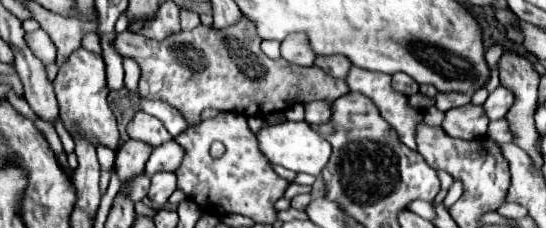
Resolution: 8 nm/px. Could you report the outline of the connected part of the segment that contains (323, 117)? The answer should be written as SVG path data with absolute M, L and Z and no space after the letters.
M316 100L316 102L310 102L306 104L306 122L308 124L324 124L328 122L332 116L332 110L330 110L330 102L328 100Z

